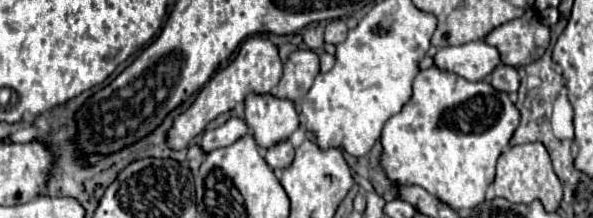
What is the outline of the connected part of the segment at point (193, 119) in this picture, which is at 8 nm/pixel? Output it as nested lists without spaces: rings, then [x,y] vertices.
[[[260,36],[248,38],[242,44],[238,56],[224,70],[216,72],[210,78],[210,82],[198,90],[194,104],[190,108],[186,108],[186,112],[178,114],[172,120],[172,128],[170,128],[168,138],[166,138],[168,148],[170,150],[186,148],[194,136],[204,132],[208,122],[212,122],[214,118],[218,118],[224,112],[234,110],[234,106],[238,102],[244,102],[248,94],[270,94],[278,86],[280,78],[282,78],[282,62],[278,56],[278,48],[266,38],[260,38]]]

